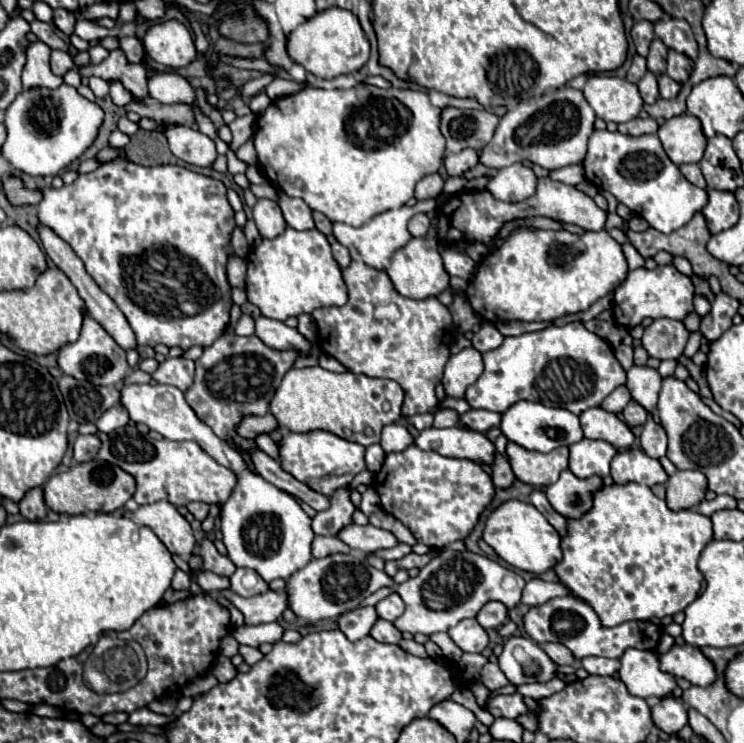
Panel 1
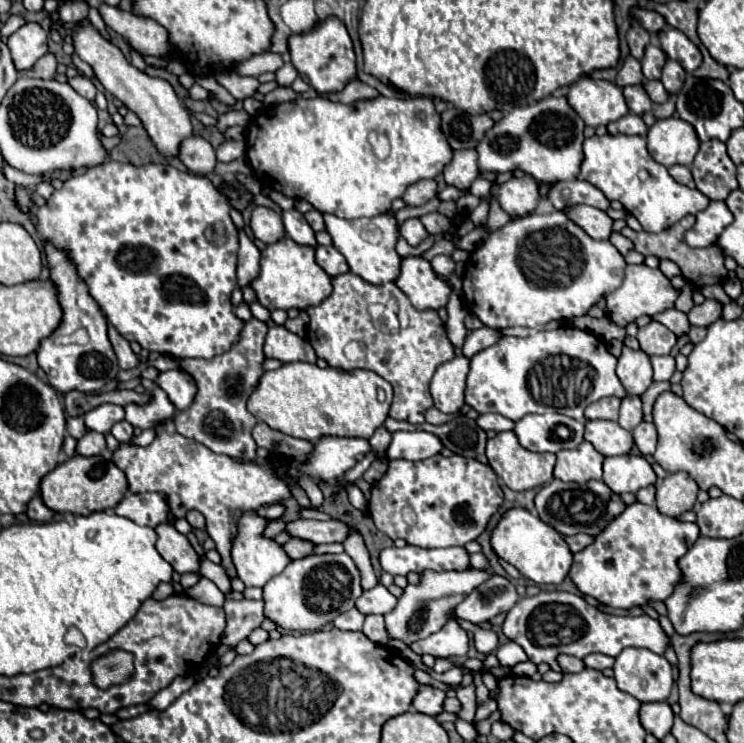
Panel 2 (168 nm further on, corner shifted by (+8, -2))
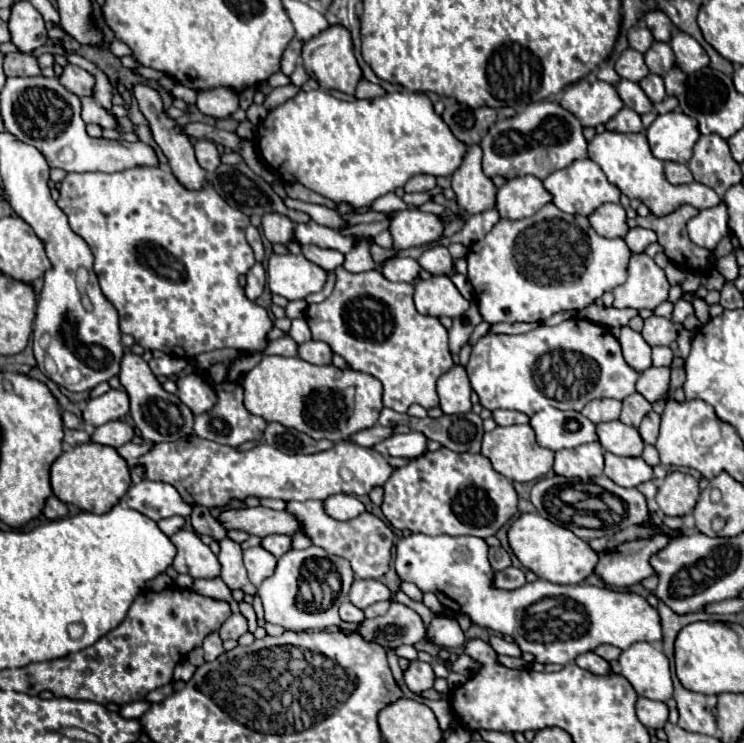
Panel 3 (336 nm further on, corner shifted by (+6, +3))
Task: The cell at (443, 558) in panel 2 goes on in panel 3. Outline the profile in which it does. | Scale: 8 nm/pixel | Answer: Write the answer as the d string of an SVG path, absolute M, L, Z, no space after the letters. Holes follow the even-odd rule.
M421 533L407 535L399 539L399 543L395 545L395 569L399 579L415 583L421 591L435 593L443 607L455 613L469 615L473 625L481 625L497 633L511 635L515 643L519 643L521 651L533 653L535 659L543 665L545 663L567 665L579 653L593 651L603 643L619 649L627 649L637 641L659 643L663 639L659 611L653 609L641 595L635 595L635 593L619 593L619 591L593 587L593 585L557 585L545 579L539 579L539 583L525 583L515 591L491 589L489 583L493 577L493 569L487 561L487 549L489 549L487 543L479 537L447 537L447 535L429 537Z

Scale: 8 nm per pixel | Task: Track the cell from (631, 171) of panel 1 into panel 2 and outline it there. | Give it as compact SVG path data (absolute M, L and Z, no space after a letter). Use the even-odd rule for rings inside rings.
M605 134L591 136L583 144L585 160L581 164L579 178L595 184L609 200L619 200L629 214L633 214L647 232L661 232L687 214L697 214L709 206L709 198L697 188L687 188L675 182L667 168L657 164L647 152L643 136Z

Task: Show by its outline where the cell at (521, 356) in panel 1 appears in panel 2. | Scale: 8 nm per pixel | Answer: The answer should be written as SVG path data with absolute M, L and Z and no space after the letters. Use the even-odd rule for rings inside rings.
M561 326L557 330L541 330L535 336L517 338L517 336L503 336L495 346L489 346L481 352L477 352L469 360L471 368L467 374L467 390L465 390L465 402L473 406L479 414L497 412L513 422L521 420L523 416L537 412L559 412L565 416L571 416L579 422L583 422L583 412L589 404L607 398L617 396L625 398L625 388L621 386L615 366L617 358L607 350L603 340L599 340L595 334L573 328L573 326Z

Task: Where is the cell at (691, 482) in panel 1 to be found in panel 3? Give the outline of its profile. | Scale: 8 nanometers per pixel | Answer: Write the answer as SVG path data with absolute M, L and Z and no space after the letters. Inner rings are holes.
M673 471L657 491L657 505L665 515L689 515L699 499L699 483L689 473Z

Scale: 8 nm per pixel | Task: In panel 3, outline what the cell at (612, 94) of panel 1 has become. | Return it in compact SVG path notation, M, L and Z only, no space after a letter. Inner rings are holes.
M581 79L569 85L559 101L567 111L575 113L583 127L597 127L607 123L619 109L623 101L617 95L617 89L605 81Z

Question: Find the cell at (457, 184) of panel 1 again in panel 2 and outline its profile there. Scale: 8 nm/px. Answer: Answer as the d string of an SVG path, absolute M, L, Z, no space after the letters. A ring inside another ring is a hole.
M478 177L471 185L471 188L469 189L469 192L473 194L474 196L477 196L479 198L483 198L487 196L490 192L491 181L488 181L487 179L484 179L482 177Z

